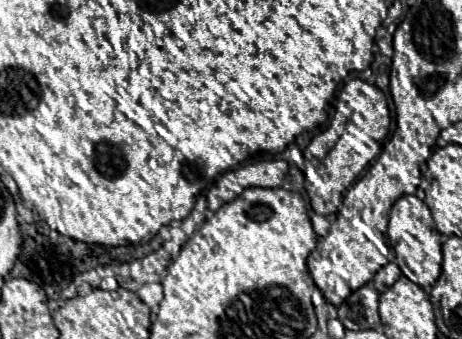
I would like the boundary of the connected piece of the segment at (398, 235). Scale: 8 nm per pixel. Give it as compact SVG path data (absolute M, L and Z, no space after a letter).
M400 196L390 210L390 224L386 234L396 256L404 258L406 266L418 276L418 280L412 282L428 290L438 280L442 266L442 234L436 230L428 206L416 196Z

